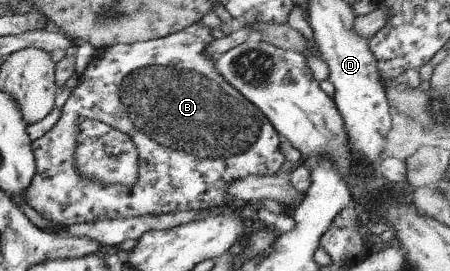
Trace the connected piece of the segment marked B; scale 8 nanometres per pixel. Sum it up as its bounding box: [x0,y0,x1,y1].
[24,22,283,226]

